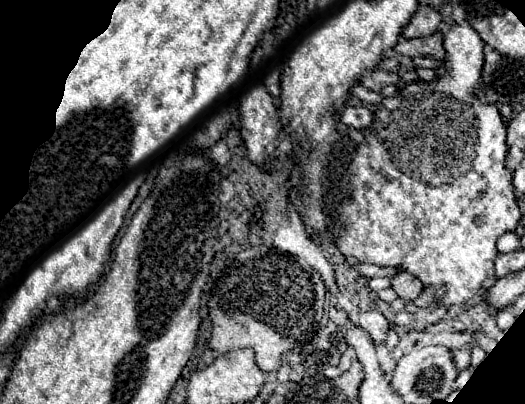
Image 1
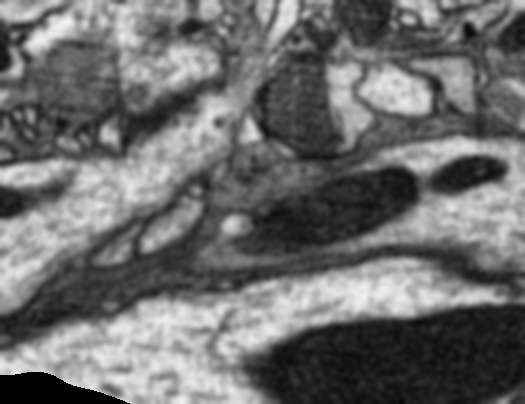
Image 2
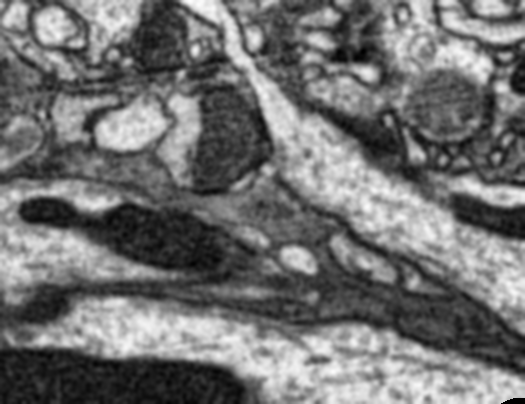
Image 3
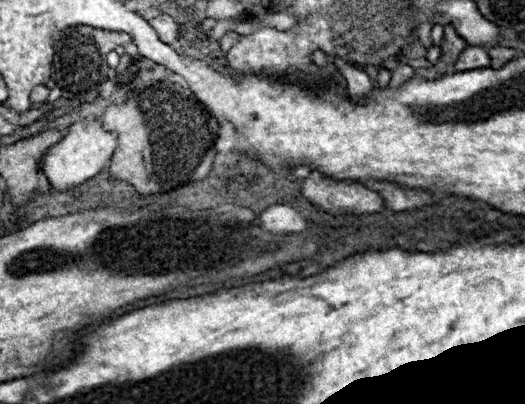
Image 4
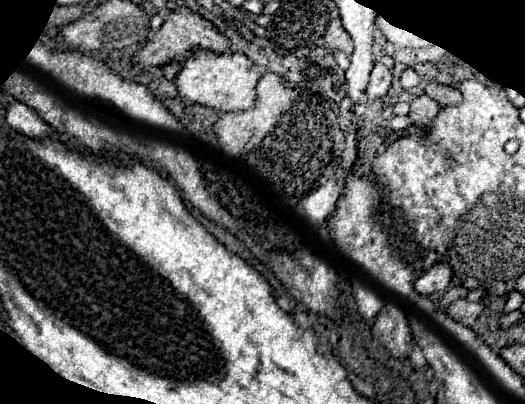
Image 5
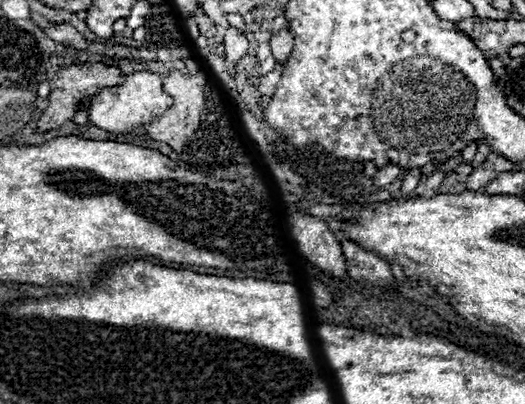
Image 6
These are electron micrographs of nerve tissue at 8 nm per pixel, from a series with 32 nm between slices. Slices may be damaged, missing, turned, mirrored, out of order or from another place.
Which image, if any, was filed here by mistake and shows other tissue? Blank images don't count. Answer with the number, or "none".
none

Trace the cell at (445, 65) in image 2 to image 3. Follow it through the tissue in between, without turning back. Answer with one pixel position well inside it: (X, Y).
(71, 115)

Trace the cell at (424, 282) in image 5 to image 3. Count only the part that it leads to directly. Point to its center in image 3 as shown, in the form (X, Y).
(416, 154)

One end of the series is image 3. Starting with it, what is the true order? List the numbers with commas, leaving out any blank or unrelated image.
3, 4, 2, 5, 1, 6

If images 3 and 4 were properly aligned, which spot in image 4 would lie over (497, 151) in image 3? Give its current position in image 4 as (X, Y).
(431, 48)

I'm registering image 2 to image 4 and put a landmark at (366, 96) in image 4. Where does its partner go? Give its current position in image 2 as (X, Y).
(108, 146)

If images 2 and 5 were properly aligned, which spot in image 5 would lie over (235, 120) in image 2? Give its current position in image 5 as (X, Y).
(337, 199)

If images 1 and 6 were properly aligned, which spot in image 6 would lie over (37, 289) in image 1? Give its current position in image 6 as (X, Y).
(82, 302)

